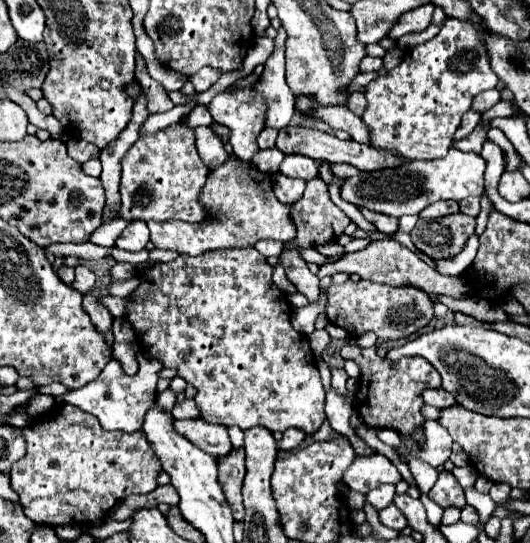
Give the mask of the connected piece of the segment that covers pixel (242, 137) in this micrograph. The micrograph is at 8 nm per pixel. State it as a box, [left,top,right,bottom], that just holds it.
[207,88,265,162]

